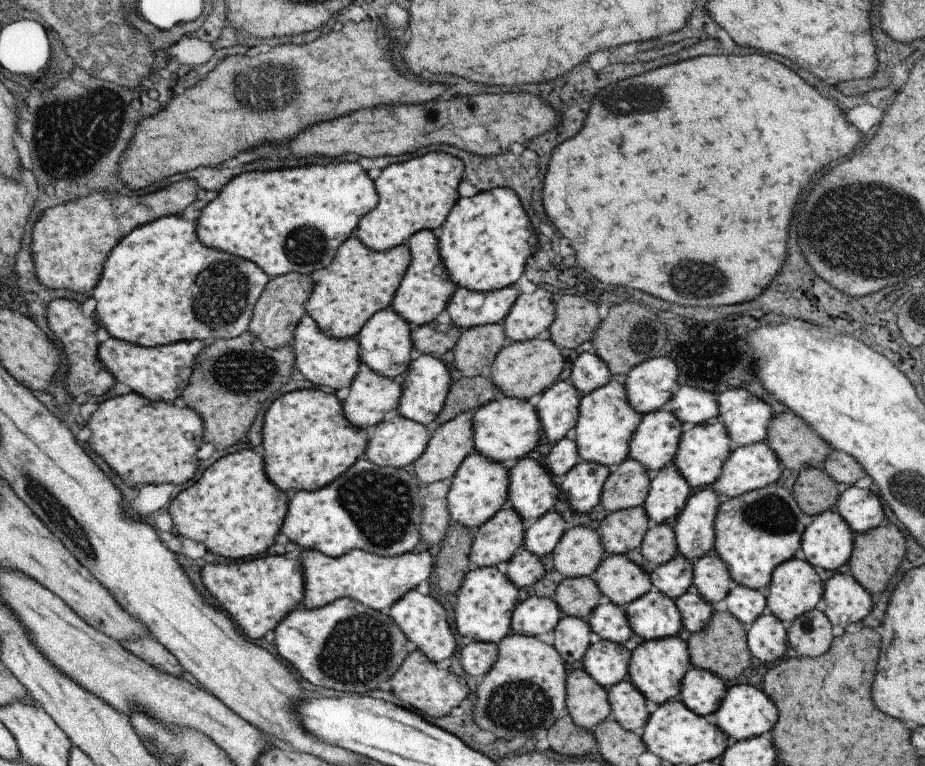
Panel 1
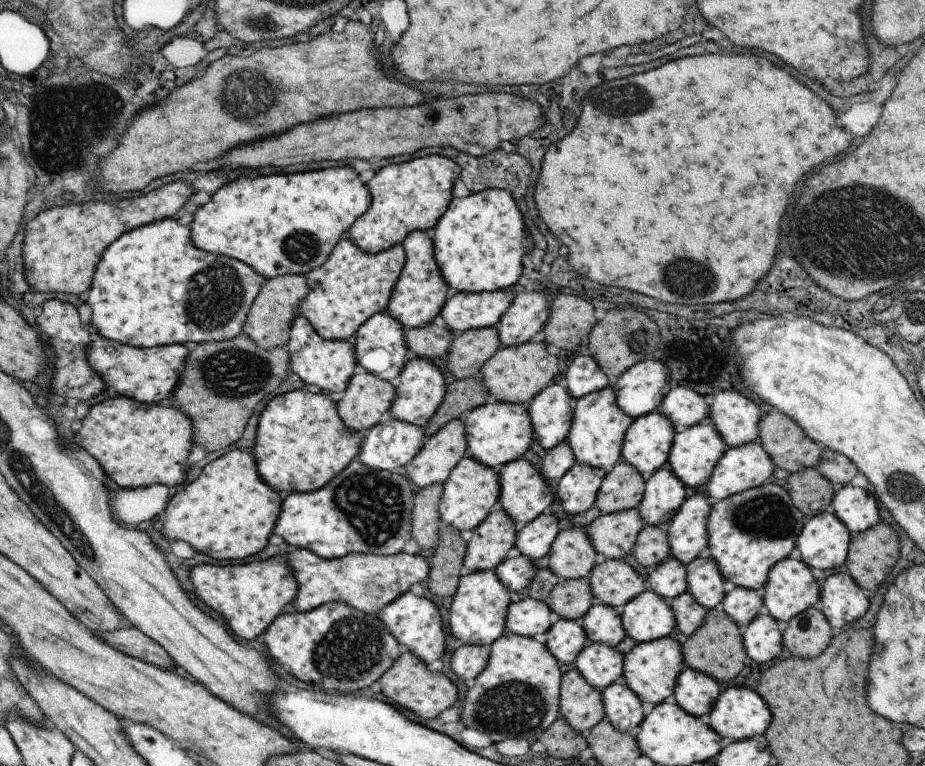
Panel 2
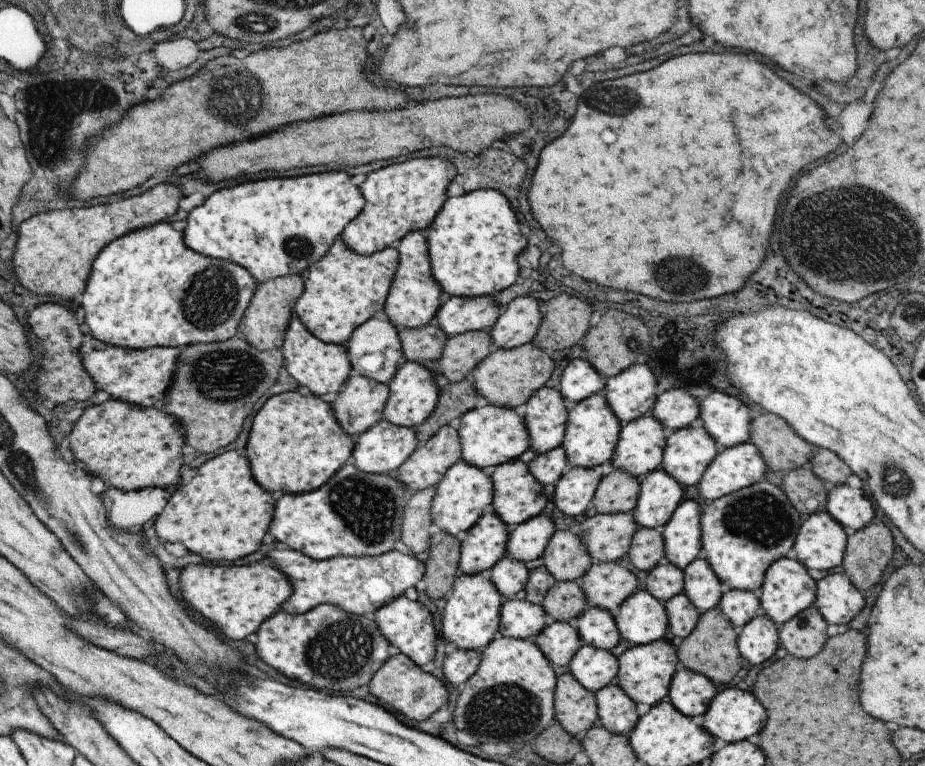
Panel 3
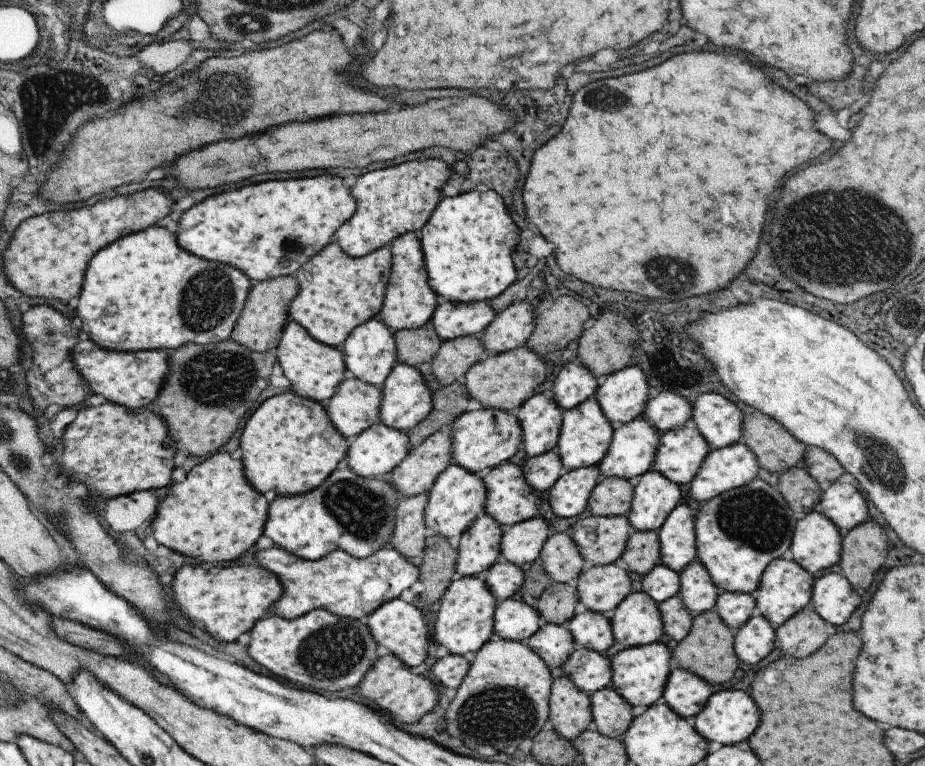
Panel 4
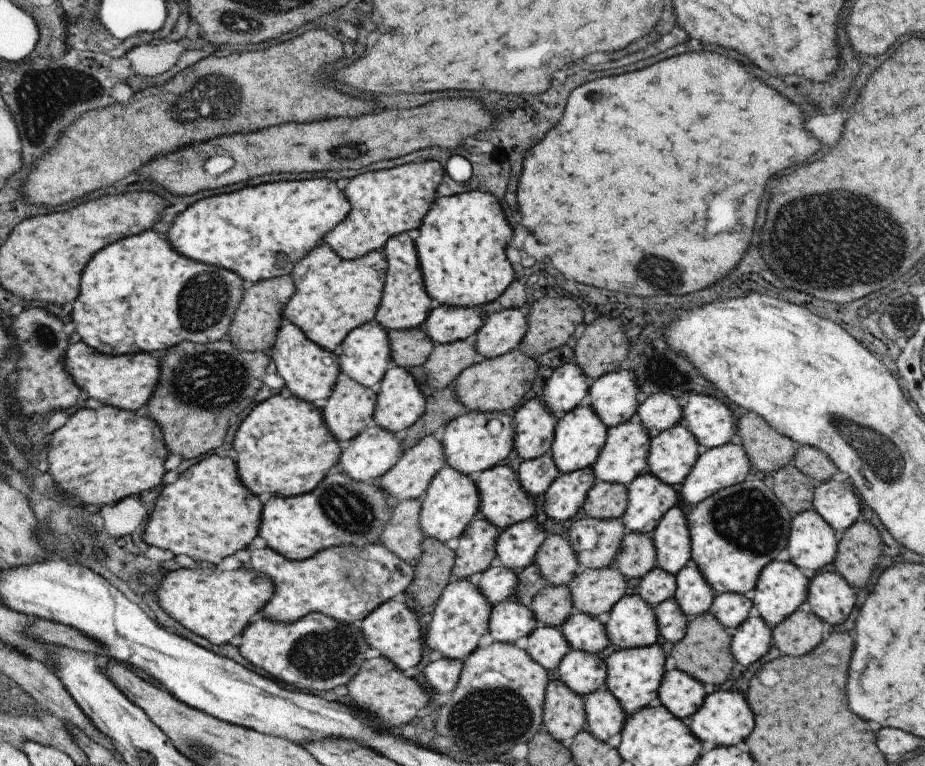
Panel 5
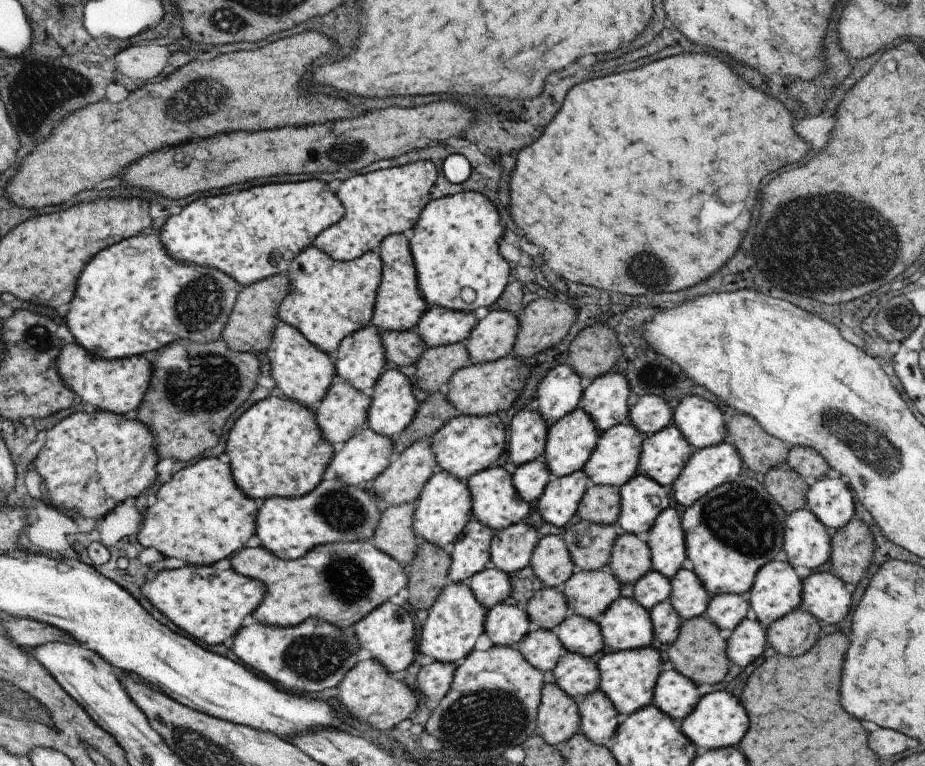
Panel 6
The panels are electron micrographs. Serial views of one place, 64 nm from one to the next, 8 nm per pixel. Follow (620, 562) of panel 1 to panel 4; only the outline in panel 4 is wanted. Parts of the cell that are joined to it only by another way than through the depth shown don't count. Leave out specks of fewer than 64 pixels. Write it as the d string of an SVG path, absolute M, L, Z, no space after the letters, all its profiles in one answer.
M614 563L586 566L573 583L586 610L610 615L631 591L631 579Z

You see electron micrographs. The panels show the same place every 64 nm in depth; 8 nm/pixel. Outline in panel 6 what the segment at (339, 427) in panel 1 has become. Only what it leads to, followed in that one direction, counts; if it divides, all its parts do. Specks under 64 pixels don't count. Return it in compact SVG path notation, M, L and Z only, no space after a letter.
M269 396L251 405L235 420L231 426L225 444L225 454L229 458L231 476L235 486L249 498L285 497L293 498L311 492L327 474L329 460L333 458L335 446L321 438L321 430L315 422L314 409L305 408L303 404Z

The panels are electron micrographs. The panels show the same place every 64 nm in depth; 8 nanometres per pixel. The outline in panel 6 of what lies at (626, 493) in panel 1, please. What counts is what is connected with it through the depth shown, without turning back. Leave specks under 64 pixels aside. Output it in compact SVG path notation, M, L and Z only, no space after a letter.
M589 484L579 501L576 515L587 522L613 525L619 514L619 504L617 487Z

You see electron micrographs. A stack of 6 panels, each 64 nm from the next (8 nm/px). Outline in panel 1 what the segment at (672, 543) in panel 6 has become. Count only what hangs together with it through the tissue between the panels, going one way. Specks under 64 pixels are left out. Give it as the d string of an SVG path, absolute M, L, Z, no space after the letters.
M710 487L694 490L685 508L671 523L677 553L693 561L713 552L713 520L719 508L719 496Z

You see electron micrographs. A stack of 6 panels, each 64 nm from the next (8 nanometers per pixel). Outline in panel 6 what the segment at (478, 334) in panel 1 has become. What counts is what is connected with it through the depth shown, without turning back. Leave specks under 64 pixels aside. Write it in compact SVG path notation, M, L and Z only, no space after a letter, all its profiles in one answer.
M465 342L426 347L415 367L415 386L418 390L434 392L444 389L451 374L471 365Z

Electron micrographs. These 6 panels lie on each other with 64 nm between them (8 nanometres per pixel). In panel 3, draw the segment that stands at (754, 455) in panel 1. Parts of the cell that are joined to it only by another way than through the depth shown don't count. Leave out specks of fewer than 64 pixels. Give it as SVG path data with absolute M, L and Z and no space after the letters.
M746 442L720 449L697 482L703 500L717 500L746 486L757 484L768 472L759 450Z

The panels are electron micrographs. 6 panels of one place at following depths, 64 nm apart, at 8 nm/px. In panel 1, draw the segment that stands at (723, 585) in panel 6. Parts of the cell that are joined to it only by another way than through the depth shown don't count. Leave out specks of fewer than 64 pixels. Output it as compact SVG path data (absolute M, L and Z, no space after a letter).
M777 483L769 484L719 503L713 520L713 552L721 558L733 582L764 591L773 570L793 557L799 548L807 523L808 517L793 500L791 491Z

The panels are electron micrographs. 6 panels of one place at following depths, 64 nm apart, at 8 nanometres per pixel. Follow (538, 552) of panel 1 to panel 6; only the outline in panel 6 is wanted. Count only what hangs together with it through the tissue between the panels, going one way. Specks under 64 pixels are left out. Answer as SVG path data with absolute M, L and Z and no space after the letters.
M524 521L494 531L489 547L489 565L511 576L525 568L539 540L536 531Z

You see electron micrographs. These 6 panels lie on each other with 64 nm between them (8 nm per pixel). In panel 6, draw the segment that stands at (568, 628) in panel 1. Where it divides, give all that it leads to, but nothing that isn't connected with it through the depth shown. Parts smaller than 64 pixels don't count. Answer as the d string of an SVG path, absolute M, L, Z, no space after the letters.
M531 627L521 642L513 645L515 650L537 670L553 670L557 660L563 654L563 646L560 646L557 636L551 630Z

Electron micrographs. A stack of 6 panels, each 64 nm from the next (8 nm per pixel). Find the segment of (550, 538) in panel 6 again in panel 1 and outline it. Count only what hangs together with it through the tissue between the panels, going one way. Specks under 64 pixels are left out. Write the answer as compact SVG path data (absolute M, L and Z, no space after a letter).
M582 526L565 530L551 551L555 570L565 578L591 576L605 556L596 530Z

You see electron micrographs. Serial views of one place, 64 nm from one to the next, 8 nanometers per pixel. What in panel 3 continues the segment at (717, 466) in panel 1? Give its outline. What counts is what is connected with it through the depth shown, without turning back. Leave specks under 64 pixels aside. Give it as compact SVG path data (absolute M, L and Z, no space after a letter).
M701 422L668 431L659 468L683 486L695 486L718 449Z

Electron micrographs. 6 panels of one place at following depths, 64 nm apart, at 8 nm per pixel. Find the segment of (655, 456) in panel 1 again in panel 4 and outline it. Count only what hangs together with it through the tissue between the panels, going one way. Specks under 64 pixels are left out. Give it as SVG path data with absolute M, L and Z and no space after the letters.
M643 416L634 418L619 427L614 427L611 442L607 446L607 452L601 458L601 462L597 464L601 477L617 476L617 478L625 478L625 480L632 482L651 470L660 435Z

